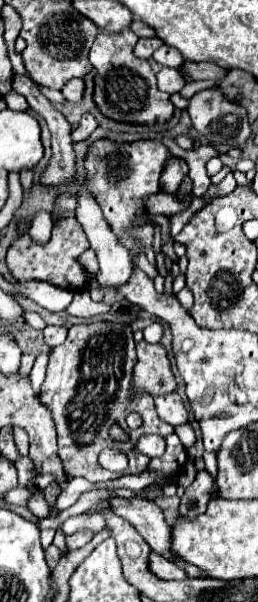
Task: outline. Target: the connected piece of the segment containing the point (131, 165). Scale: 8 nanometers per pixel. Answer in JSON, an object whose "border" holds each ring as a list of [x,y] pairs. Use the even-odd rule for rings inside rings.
{"border":[[[97,140],[87,154],[85,184],[95,194],[95,200],[103,206],[103,214],[111,230],[119,234],[119,240],[123,240],[123,246],[127,246],[131,254],[137,252],[139,244],[153,242],[153,224],[133,228],[133,220],[147,216],[147,212],[141,208],[141,202],[145,196],[159,190],[159,176],[169,156],[171,152],[167,150],[167,146],[157,140],[141,140],[135,144],[115,144],[109,140]]]}

